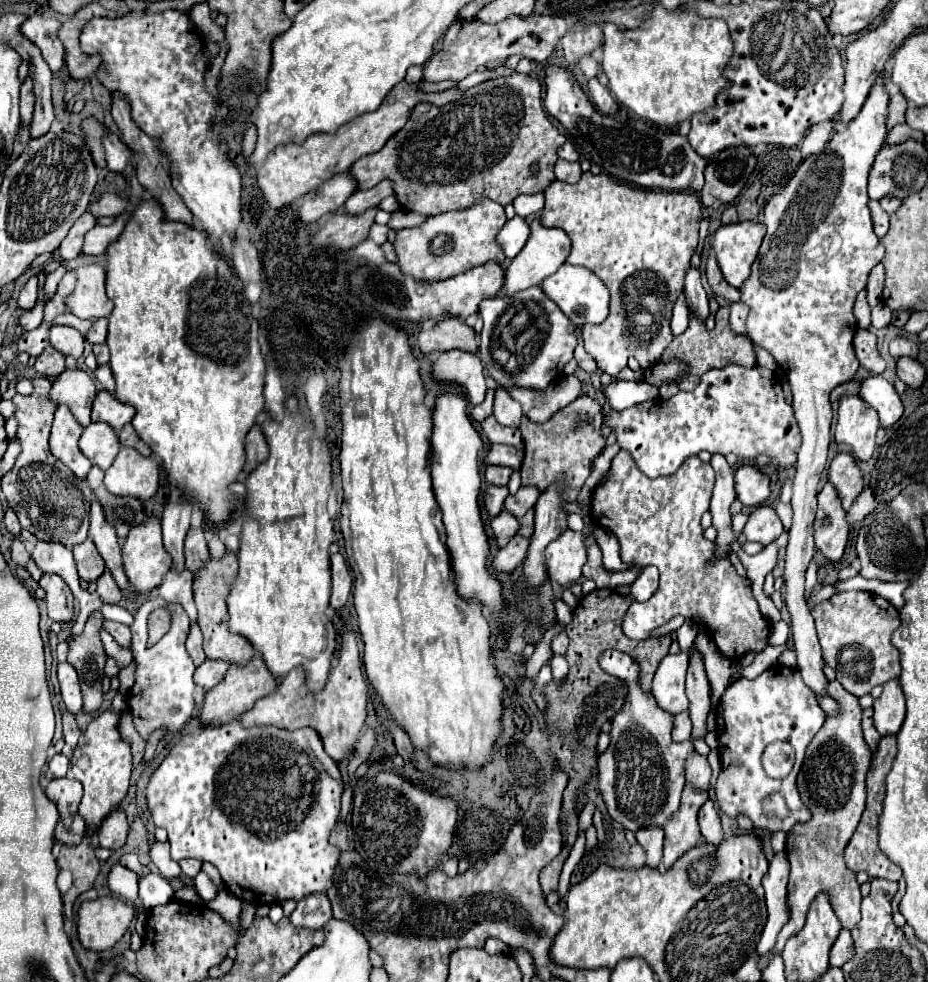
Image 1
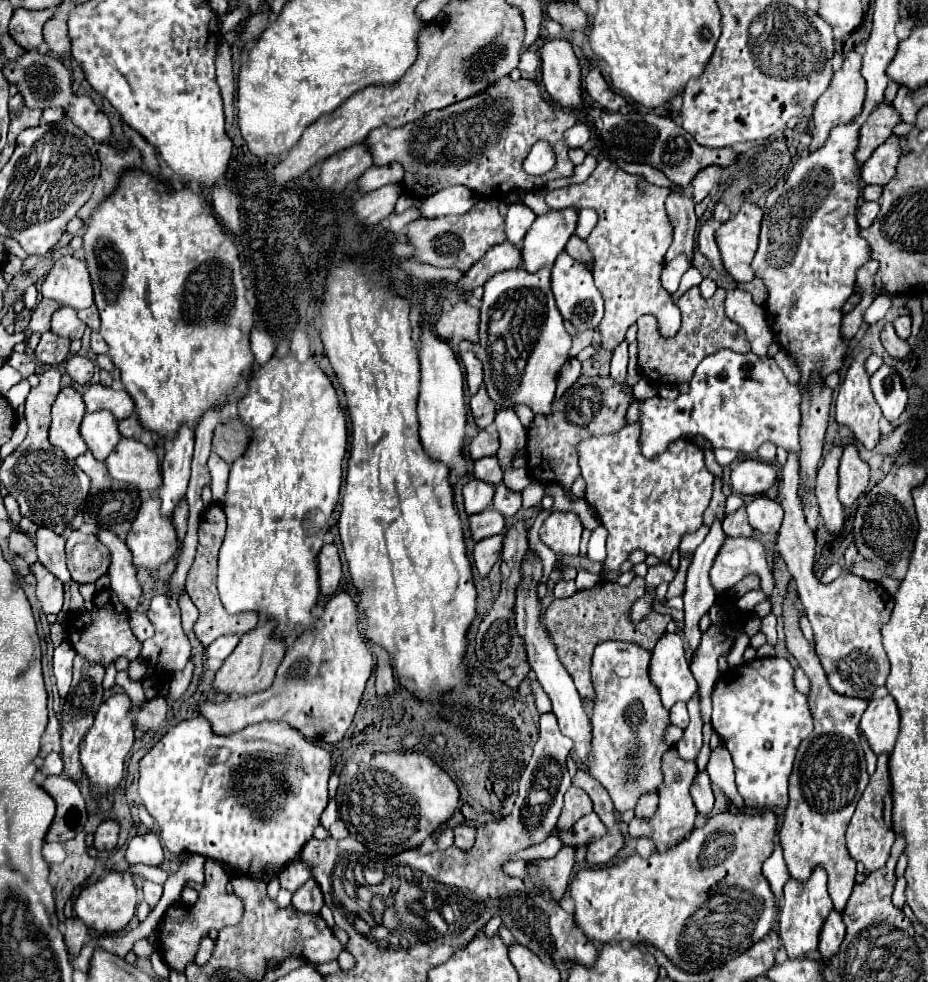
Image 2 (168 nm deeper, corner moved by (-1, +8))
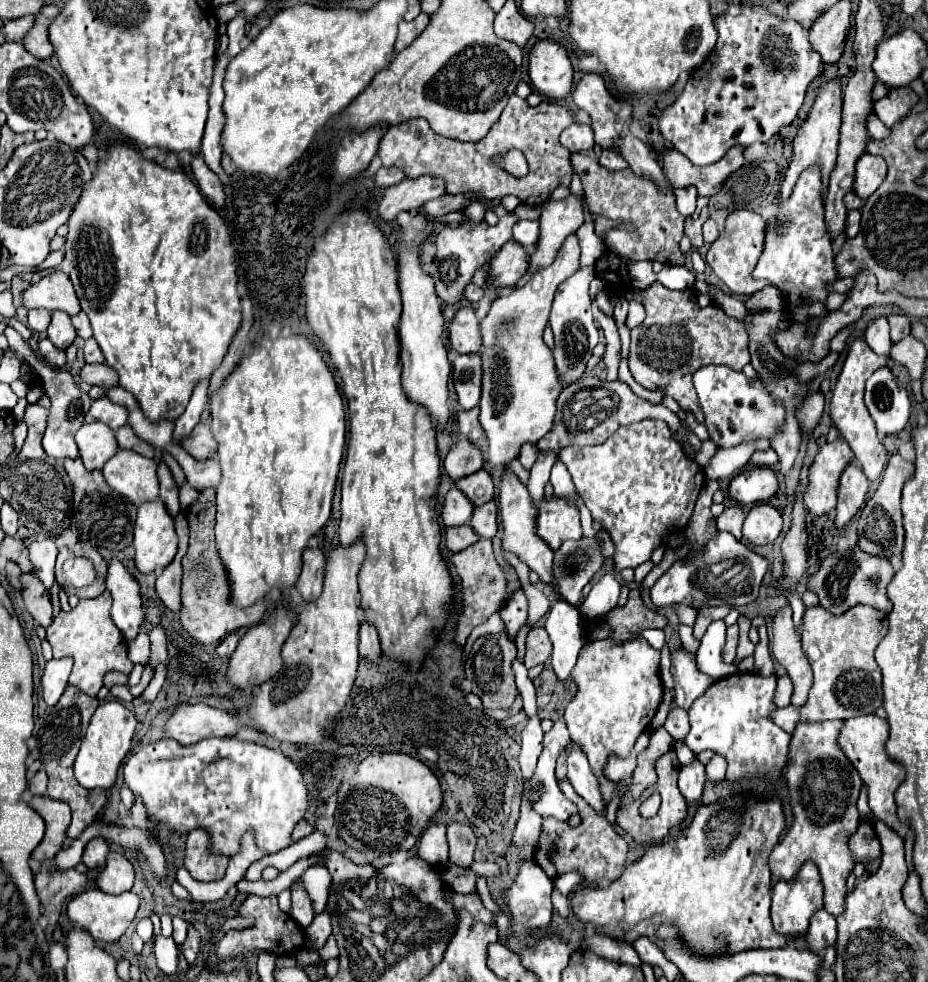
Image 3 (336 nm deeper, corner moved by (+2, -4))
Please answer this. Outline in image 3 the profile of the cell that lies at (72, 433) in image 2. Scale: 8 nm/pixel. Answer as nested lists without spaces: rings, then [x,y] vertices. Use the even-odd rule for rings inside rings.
[[[7,327],[5,329],[5,337],[9,341],[9,347],[21,357],[21,361],[29,363],[35,373],[39,373],[41,377],[41,383],[43,383],[43,389],[45,393],[49,395],[51,399],[51,409],[49,409],[49,421],[47,421],[47,431],[43,435],[43,449],[49,457],[55,457],[55,459],[77,459],[79,453],[77,453],[77,443],[75,443],[75,433],[77,429],[83,425],[83,419],[91,407],[91,399],[87,393],[83,393],[79,389],[79,385],[75,383],[75,379],[71,377],[71,373],[67,371],[61,371],[61,369],[51,369],[47,367],[43,361],[39,361],[33,353],[33,349],[27,345],[27,341],[21,339],[21,335],[13,329],[13,327]]]

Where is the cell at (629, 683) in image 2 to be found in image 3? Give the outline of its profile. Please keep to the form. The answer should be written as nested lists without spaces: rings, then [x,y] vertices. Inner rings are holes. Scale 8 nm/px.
[[[609,639],[589,641],[583,645],[577,665],[571,671],[579,691],[565,709],[567,729],[571,739],[581,743],[587,753],[591,769],[599,779],[605,803],[611,803],[615,791],[619,789],[619,781],[611,781],[603,773],[609,757],[627,757],[633,751],[637,737],[649,727],[661,703],[663,685],[657,671],[659,657],[661,651],[653,649],[645,639],[625,643],[611,643]]]

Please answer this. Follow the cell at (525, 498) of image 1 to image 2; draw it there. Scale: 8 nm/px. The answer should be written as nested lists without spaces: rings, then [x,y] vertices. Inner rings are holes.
[[[498,483],[494,499],[492,499],[492,507],[504,517],[514,517],[516,511],[520,511],[522,507],[522,495],[510,493],[502,483]]]

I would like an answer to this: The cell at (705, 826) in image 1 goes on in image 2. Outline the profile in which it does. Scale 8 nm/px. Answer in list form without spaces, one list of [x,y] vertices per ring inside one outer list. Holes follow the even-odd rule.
[[[698,771],[698,775],[696,775],[694,781],[692,781],[690,795],[692,795],[692,799],[694,799],[696,809],[698,809],[702,815],[708,815],[708,813],[712,811],[714,795],[712,795],[712,787],[710,787],[710,779],[708,779],[708,773],[706,773],[706,771]]]

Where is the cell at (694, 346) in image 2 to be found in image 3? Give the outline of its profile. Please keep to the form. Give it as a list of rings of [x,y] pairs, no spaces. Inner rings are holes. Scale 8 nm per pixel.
[[[653,283],[645,289],[643,305],[647,309],[647,317],[631,331],[629,369],[635,381],[649,391],[663,391],[667,397],[673,397],[683,411],[693,411],[697,419],[701,419],[691,375],[699,367],[711,363],[741,371],[751,361],[745,325],[733,317],[727,317],[715,303],[705,309],[699,307],[695,289],[673,291],[661,283]]]

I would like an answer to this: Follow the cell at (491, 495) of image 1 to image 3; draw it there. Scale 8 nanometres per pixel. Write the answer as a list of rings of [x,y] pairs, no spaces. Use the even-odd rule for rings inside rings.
[[[453,487],[445,495],[441,519],[449,527],[459,527],[463,523],[469,523],[473,509],[475,509],[475,505],[471,505],[471,501],[467,501],[467,497],[463,497],[463,493],[459,493],[459,489]]]

